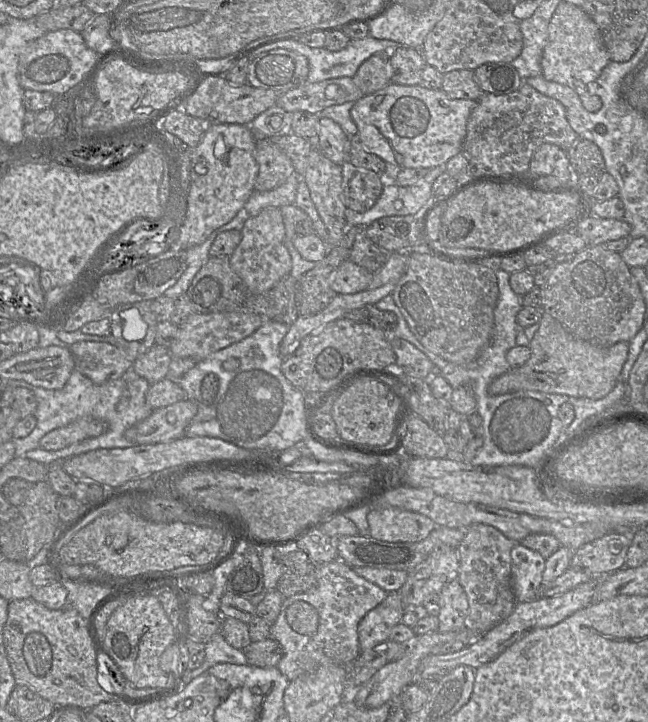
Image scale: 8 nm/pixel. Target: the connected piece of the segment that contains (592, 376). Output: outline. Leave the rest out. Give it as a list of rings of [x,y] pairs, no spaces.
[[[543,312],[539,329],[530,343],[531,357],[521,367],[512,368],[489,385],[492,395],[516,391],[539,391],[574,397],[601,399],[615,386],[629,352],[629,342],[599,346],[576,338],[551,314]]]

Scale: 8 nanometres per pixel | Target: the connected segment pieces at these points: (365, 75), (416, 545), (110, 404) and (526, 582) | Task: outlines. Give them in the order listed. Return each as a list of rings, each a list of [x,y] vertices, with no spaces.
[[[378,52],[370,56],[353,76],[354,83],[363,92],[371,95],[391,82],[390,52]]]
[[[436,525],[435,529],[419,542],[386,542],[371,536],[357,534],[355,536],[332,537],[337,539],[339,559],[351,567],[373,567],[392,570],[410,571],[423,562],[434,549],[439,546],[458,548],[465,537],[467,528],[449,528]]]
[[[133,366],[118,379],[103,385],[94,384],[77,369],[72,371],[66,385],[59,390],[35,387],[23,380],[4,381],[4,383],[10,387],[29,389],[37,399],[37,409],[34,413],[37,421],[35,428],[24,438],[12,439],[15,446],[15,457],[24,457],[28,451],[39,447],[41,438],[50,431],[84,417],[92,417],[106,422],[107,430],[97,437],[87,438],[61,449],[61,455],[65,455],[65,459],[100,448],[134,446],[135,444],[125,438],[125,431],[148,417],[153,411],[146,400],[146,393],[151,384],[138,375]]]
[[[516,542],[511,549],[512,585],[517,602],[534,601],[539,596],[546,559],[537,551]]]

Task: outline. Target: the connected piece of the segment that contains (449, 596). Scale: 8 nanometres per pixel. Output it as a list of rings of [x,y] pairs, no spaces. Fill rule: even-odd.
[[[458,579],[447,583],[439,593],[439,632],[451,632],[466,627],[469,603]]]

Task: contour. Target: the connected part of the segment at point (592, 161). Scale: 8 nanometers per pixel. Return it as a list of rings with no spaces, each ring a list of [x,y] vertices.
[[[578,137],[567,150],[572,169],[577,174],[591,170],[605,171],[605,160],[599,147],[592,141]]]

